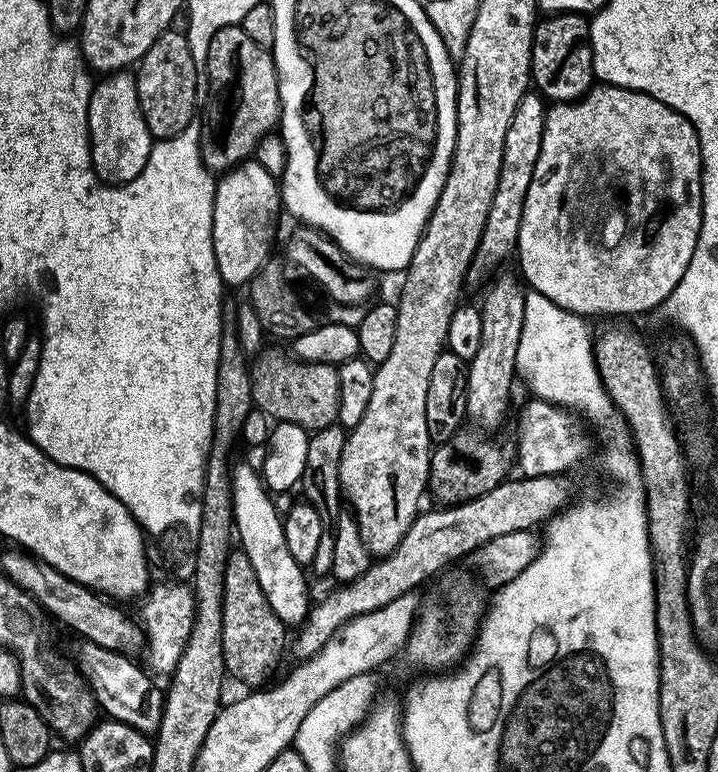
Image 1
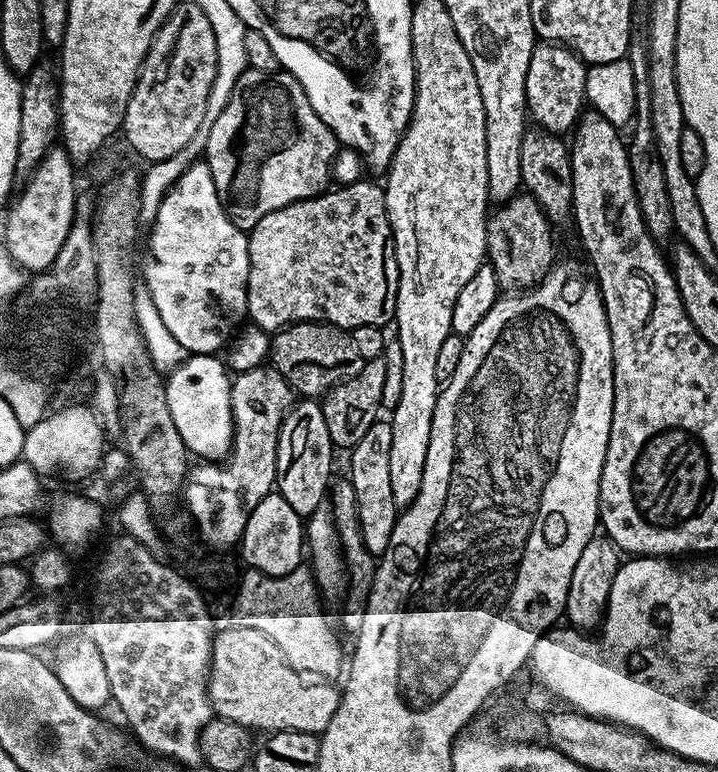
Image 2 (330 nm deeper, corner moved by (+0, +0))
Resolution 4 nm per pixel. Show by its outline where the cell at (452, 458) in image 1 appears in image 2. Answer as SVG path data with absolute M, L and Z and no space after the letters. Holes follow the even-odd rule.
M527 194L512 196L497 208L500 209L497 212L495 209L488 217L486 260L498 278L501 293L519 294L540 284L554 267L557 259L556 248L552 245L554 225L536 199Z

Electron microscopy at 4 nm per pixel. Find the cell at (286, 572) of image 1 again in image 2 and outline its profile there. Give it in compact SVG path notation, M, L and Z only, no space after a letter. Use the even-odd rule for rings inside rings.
M189 355L167 373L164 384L170 418L182 434L182 442L193 457L204 462L220 462L232 450L232 380L219 355Z

